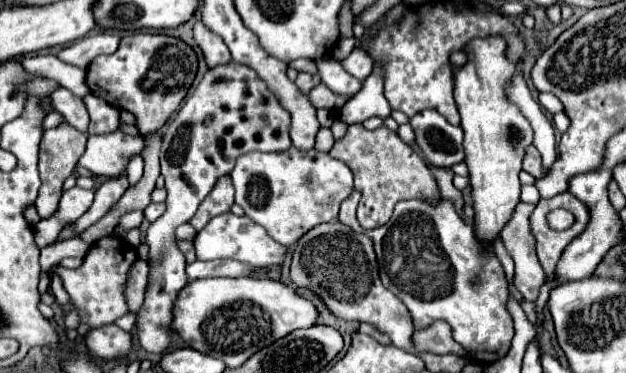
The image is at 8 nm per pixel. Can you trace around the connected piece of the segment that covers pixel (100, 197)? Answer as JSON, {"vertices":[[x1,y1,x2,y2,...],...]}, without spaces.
{"vertices":[[121,174,113,180,107,180,99,186,99,190,95,192,95,200,91,204,91,208,69,228,65,228,59,234,57,241,67,240,67,238,77,238,85,228,89,228,91,224,95,224,97,220,101,220,109,208,115,204,115,200,119,200,124,192,128,189,127,174]]}

